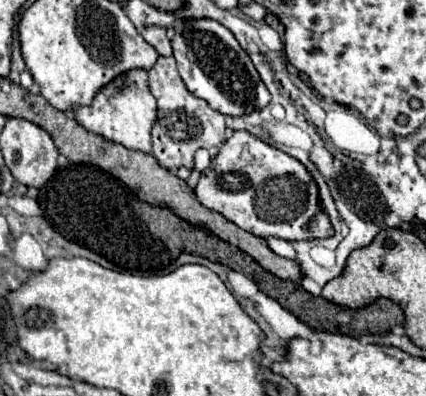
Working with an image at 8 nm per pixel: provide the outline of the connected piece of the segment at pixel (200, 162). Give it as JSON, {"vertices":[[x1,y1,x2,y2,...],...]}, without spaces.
{"vertices":[[198,149,196,155,194,155,194,169,204,171,206,167,210,167,210,159,212,159,212,157,214,157,214,155,212,155,208,149]]}

